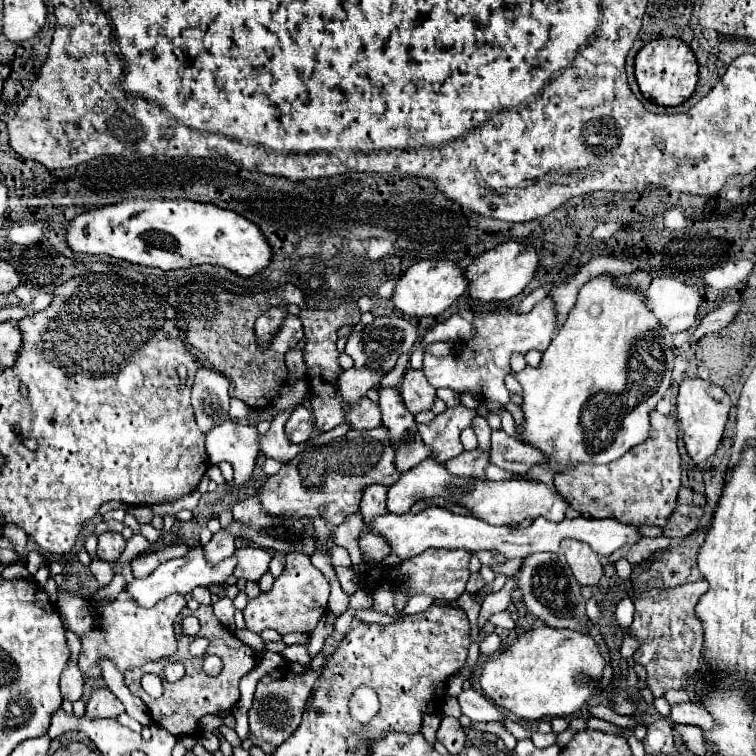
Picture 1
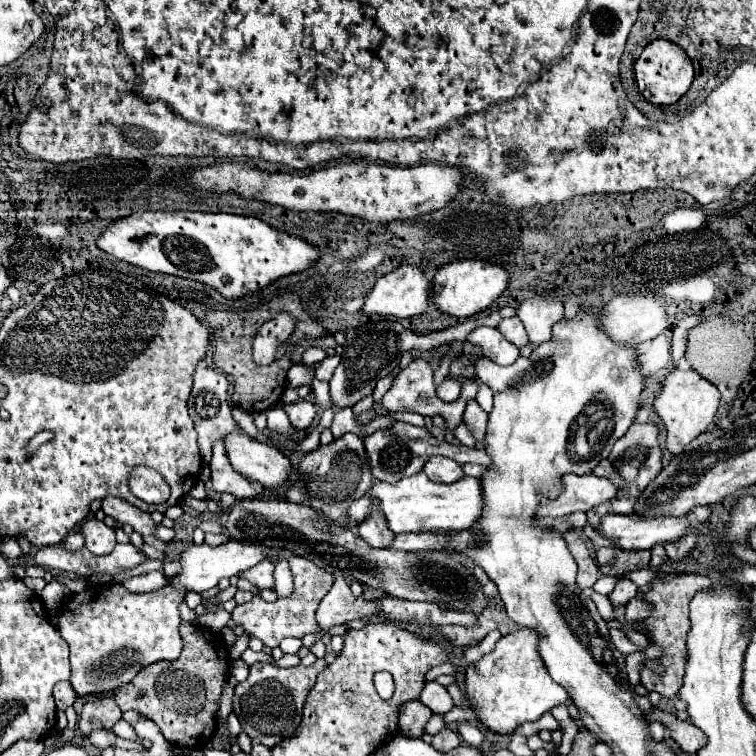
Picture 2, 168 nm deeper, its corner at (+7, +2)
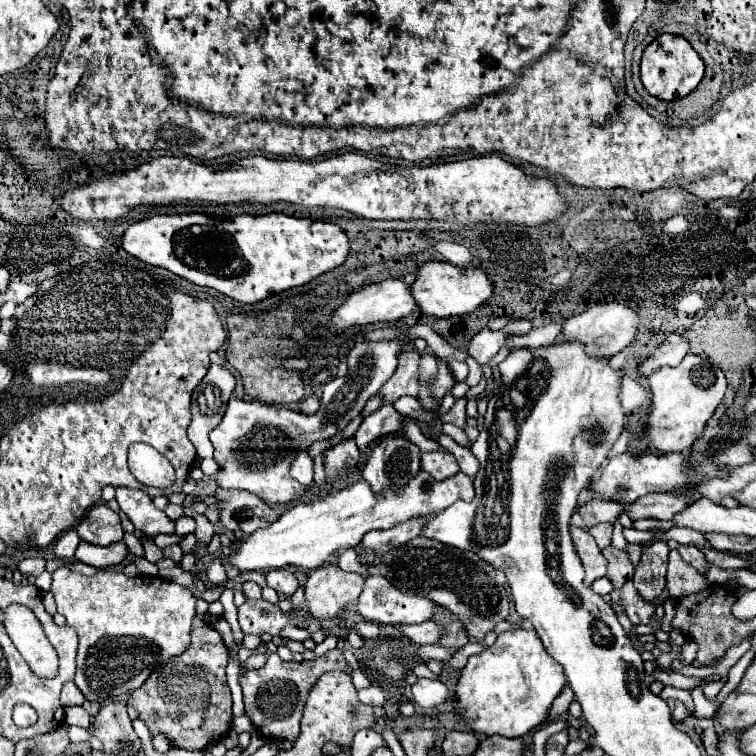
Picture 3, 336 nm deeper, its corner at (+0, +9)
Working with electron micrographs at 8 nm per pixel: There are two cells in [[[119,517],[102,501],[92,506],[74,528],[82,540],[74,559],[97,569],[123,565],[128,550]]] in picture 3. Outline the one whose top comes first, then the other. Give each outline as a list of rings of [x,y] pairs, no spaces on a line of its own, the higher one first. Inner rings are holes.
[[[100,501],[79,520],[74,531],[77,531],[82,541],[95,545],[107,546],[124,541],[124,531],[119,517],[119,514]]]
[[[81,541],[74,554],[74,559],[91,567],[103,569],[112,565],[123,565],[128,553],[124,541],[102,546]]]

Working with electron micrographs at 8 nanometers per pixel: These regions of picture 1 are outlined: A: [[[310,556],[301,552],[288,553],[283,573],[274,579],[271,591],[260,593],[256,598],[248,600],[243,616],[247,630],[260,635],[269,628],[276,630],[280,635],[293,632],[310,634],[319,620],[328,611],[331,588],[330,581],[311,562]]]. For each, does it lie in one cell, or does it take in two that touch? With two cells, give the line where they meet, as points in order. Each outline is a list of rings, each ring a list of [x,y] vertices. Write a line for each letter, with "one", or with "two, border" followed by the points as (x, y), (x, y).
A: one

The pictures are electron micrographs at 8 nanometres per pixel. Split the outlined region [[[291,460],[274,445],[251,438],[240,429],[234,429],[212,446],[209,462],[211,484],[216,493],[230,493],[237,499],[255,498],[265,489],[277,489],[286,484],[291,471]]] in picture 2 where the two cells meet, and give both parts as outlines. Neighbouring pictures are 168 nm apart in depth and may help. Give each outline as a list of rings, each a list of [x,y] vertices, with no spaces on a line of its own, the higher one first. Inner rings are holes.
[[[240,429],[226,434],[223,441],[232,468],[244,478],[275,490],[288,482],[291,460],[279,448],[255,440]]]
[[[223,439],[216,441],[212,446],[209,467],[212,488],[218,494],[230,493],[237,499],[243,500],[258,497],[265,491],[265,486],[251,482],[232,468],[224,449]]]

